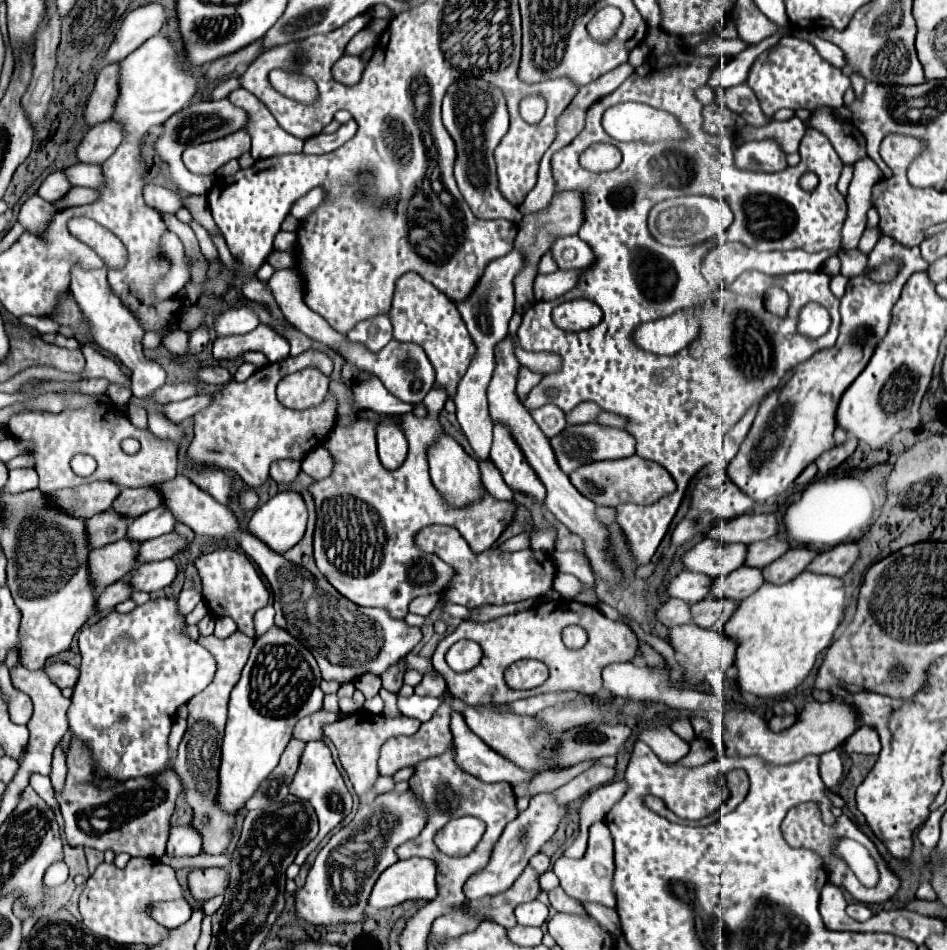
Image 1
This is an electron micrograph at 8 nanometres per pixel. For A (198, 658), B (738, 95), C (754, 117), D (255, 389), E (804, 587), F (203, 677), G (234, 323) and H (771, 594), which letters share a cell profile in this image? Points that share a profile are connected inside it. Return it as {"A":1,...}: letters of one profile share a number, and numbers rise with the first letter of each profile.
{"A":1,"B":2,"C":2,"D":3,"E":4,"F":1,"G":5,"H":4}

